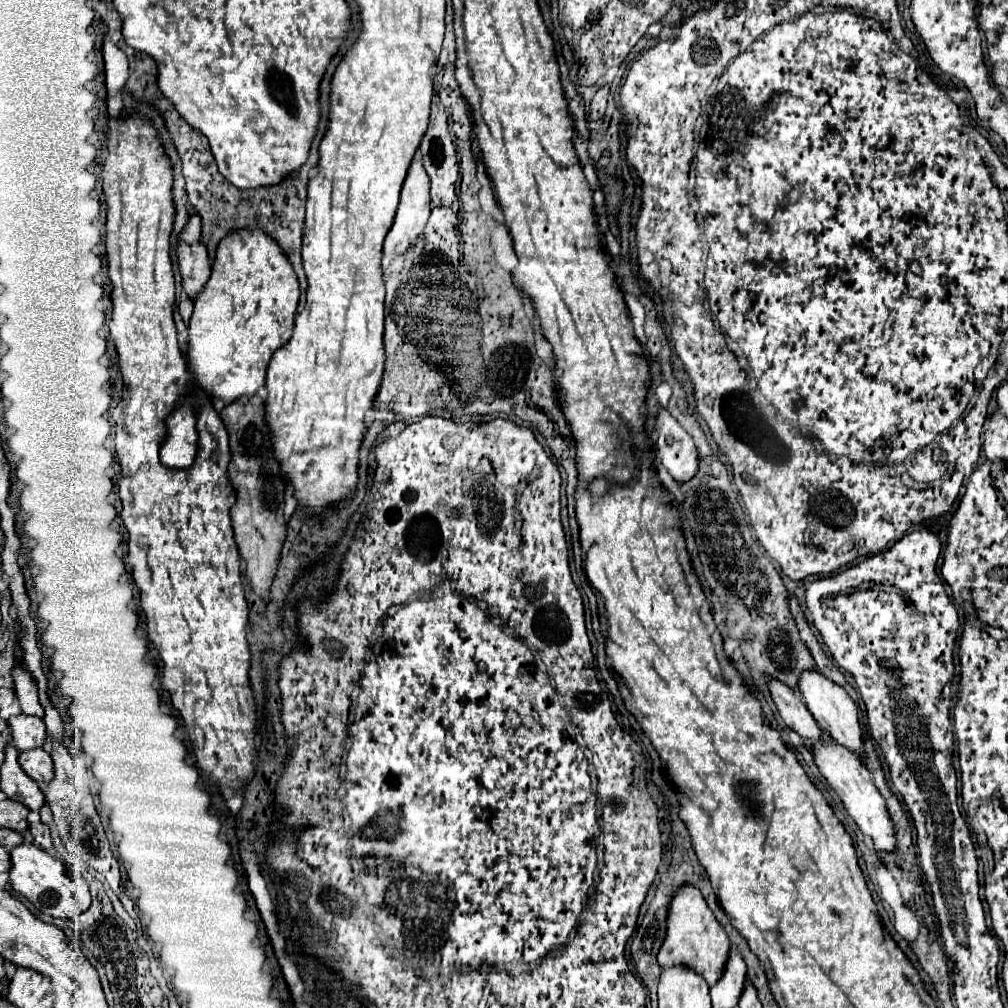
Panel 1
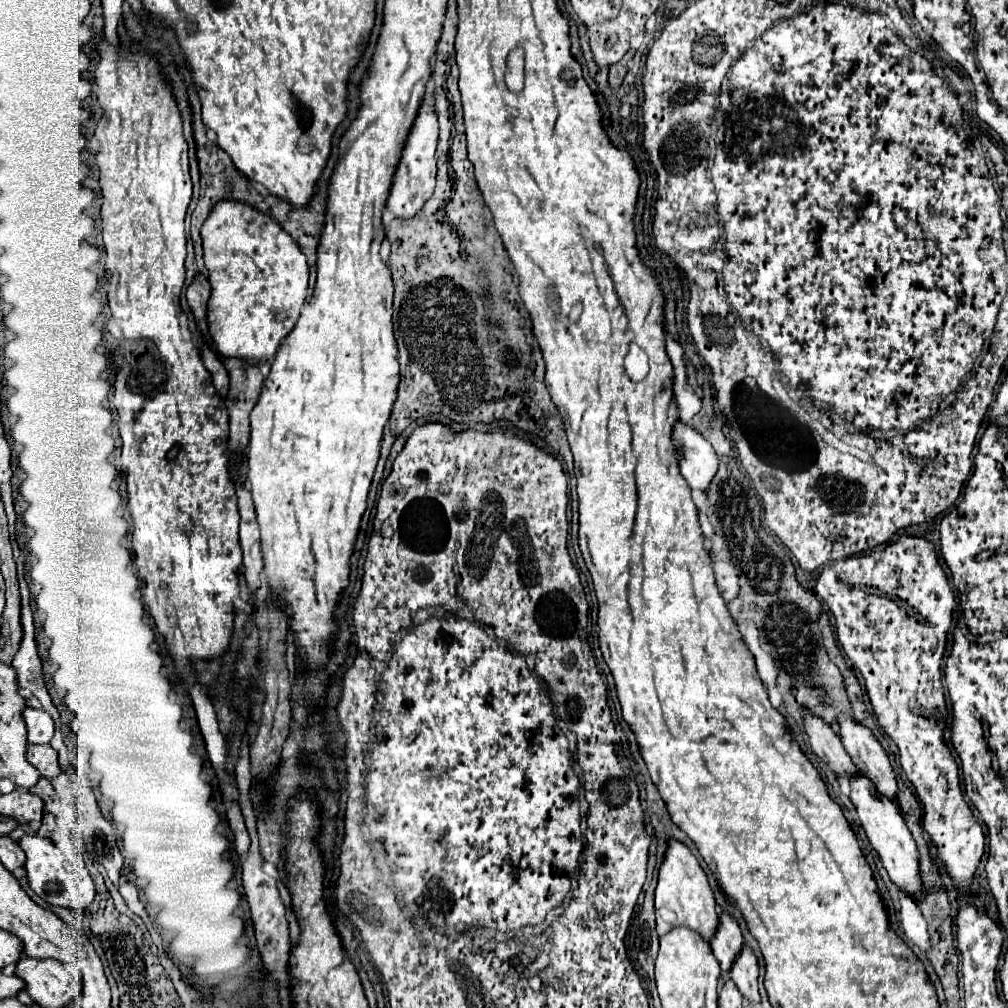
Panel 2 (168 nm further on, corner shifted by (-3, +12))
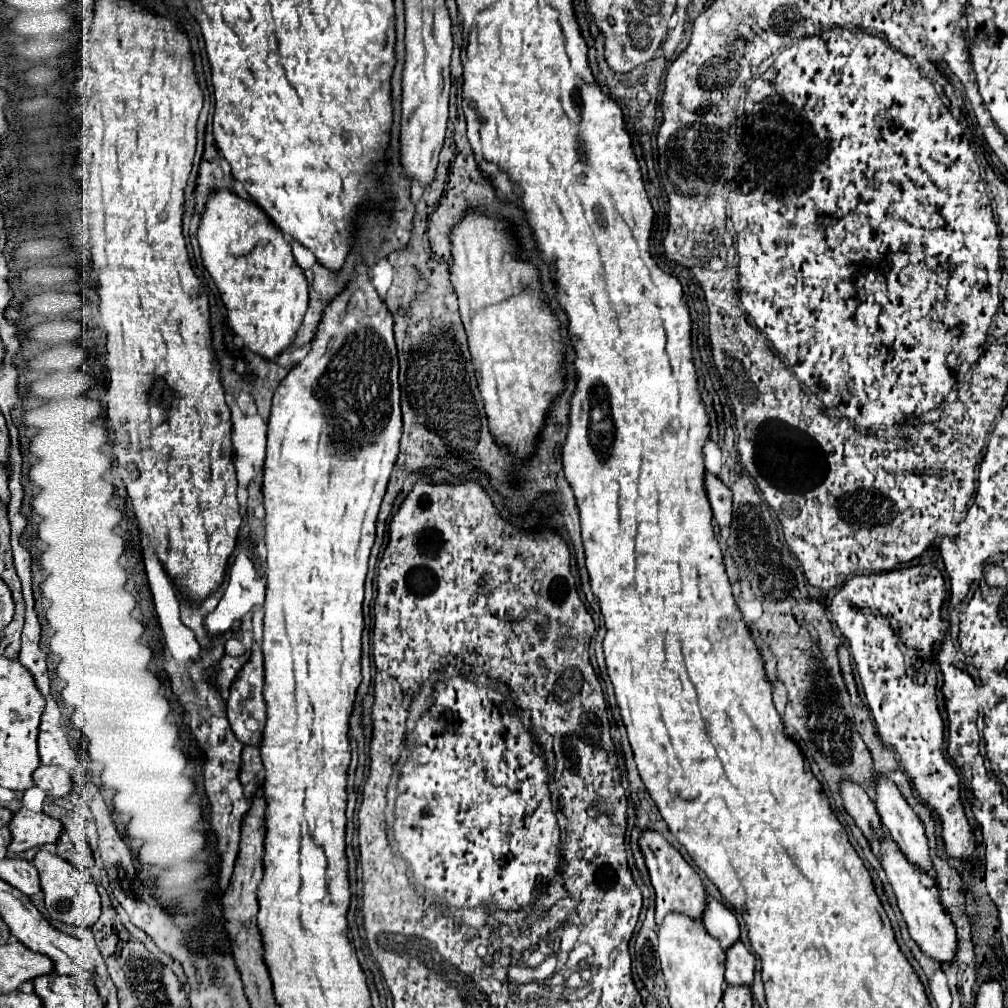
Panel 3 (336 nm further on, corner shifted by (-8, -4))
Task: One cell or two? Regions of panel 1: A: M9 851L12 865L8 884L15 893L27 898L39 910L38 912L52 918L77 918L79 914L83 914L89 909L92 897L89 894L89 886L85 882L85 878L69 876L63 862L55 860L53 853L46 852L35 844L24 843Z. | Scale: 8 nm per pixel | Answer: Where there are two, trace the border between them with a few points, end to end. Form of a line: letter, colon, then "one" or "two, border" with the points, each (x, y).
A: one

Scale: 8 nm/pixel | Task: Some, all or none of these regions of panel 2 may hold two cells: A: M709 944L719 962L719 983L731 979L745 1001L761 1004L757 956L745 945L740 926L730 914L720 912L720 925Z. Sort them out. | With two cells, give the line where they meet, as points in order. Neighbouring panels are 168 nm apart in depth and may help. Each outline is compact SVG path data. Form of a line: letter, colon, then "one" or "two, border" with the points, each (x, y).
A: two, border (745, 945), (735, 957), (726, 975), (729, 978)

